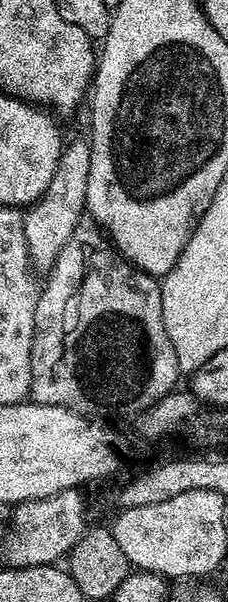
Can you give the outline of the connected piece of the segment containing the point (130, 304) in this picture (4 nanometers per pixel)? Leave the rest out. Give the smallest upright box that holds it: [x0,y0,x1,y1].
[30,220,180,416]

